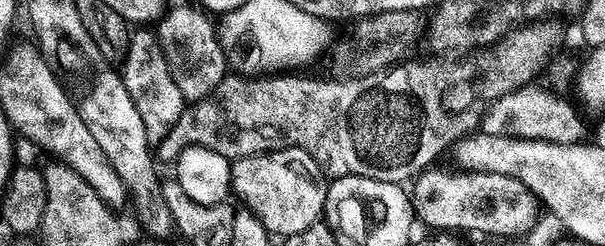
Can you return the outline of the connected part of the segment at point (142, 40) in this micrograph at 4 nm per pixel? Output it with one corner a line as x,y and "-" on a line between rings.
147,26
140,28
143,28
140,32
133,34
131,32
126,37
127,53
123,56
121,77
124,88
128,91
133,106
136,107
137,114
144,122
148,137
155,138
155,136
165,135
167,128
173,127
182,118
185,99
171,76
156,33
151,28
147,29

